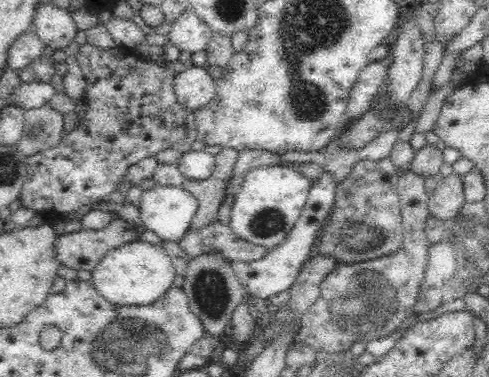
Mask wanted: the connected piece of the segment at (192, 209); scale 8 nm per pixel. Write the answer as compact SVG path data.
M156 185L142 193L138 205L143 225L165 241L179 241L197 213L197 198L181 187Z

